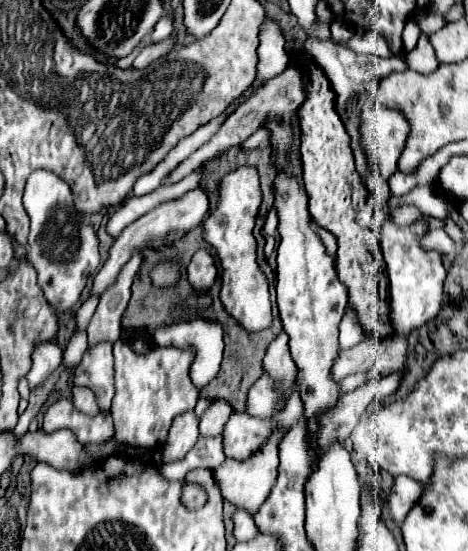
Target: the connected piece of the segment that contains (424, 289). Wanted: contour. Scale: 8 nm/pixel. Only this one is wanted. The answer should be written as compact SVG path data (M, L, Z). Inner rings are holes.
M385 217L381 231L381 249L387 263L387 275L391 277L391 301L389 301L389 323L395 331L413 331L433 321L443 307L443 285L447 279L447 271L443 267L441 255L435 251L425 251L421 247L421 239L427 235L429 223L425 219L417 219L411 225L395 225L391 217Z

